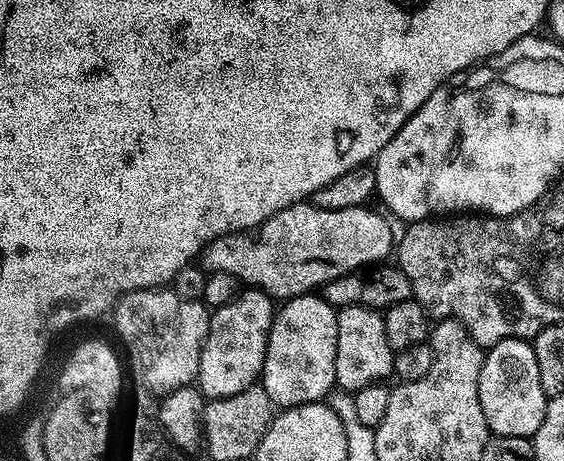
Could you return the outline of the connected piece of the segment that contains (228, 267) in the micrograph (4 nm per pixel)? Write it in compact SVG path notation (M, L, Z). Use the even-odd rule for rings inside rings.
M315 203L290 205L277 211L277 215L265 219L265 223L256 229L242 229L239 233L226 233L213 239L213 243L206 245L201 254L202 268L207 273L233 275L244 286L260 289L273 299L286 299L322 290L323 286L341 275L374 266L392 256L392 222L382 212L374 213L370 207L351 206L348 203L342 206L343 209L322 209L319 205L311 204Z

